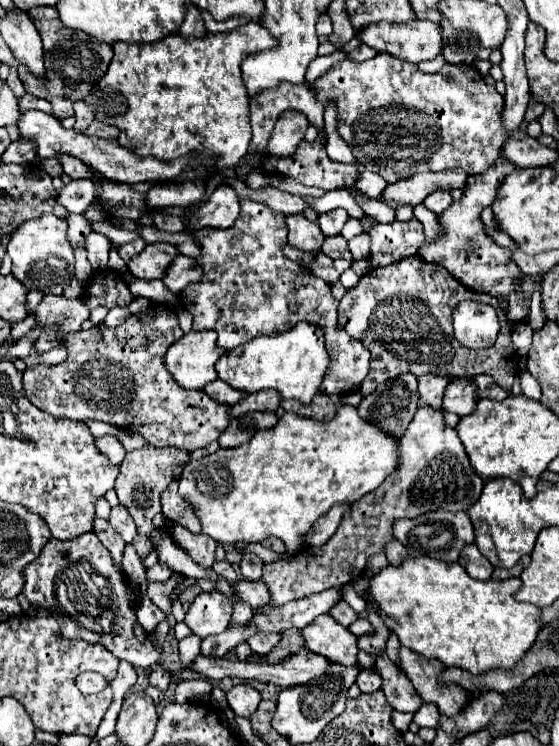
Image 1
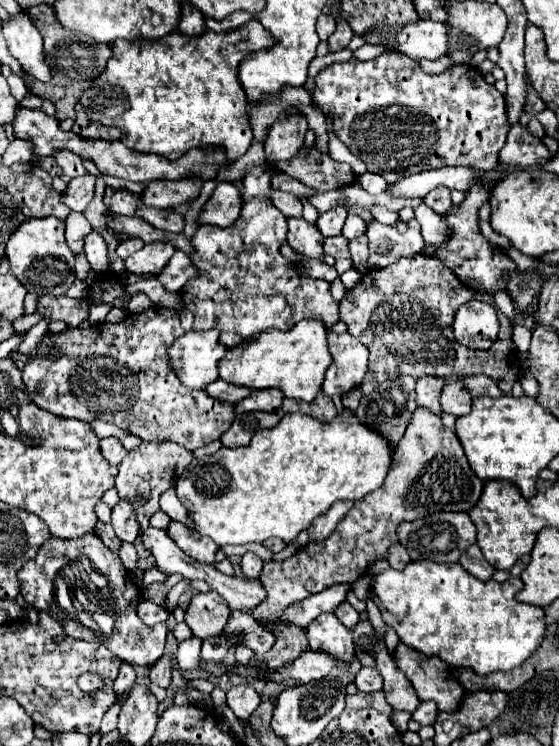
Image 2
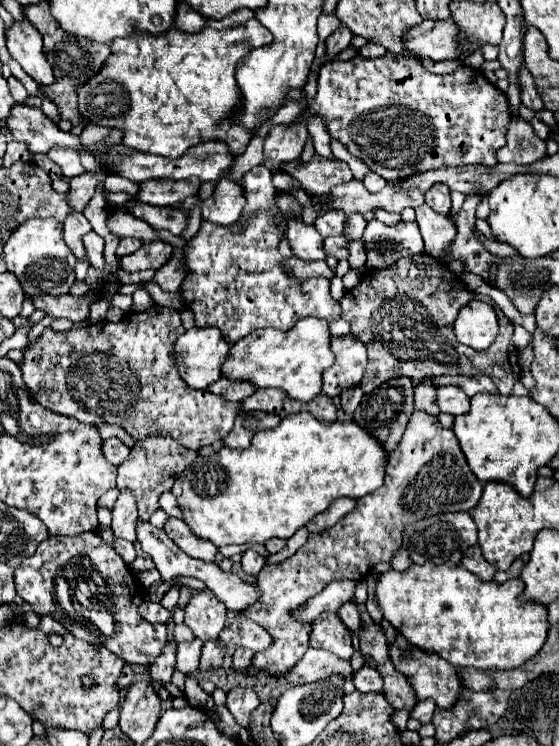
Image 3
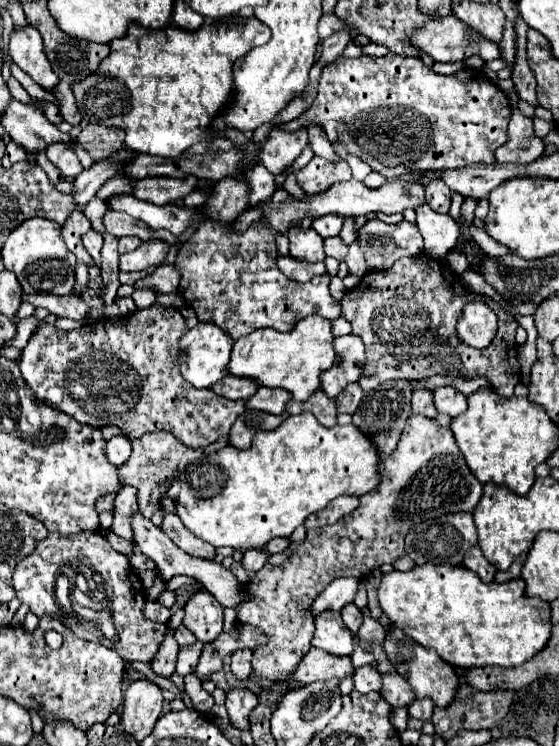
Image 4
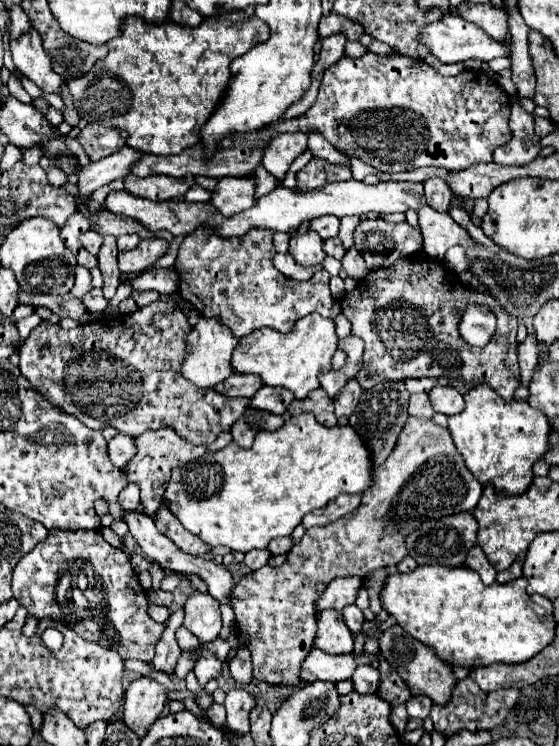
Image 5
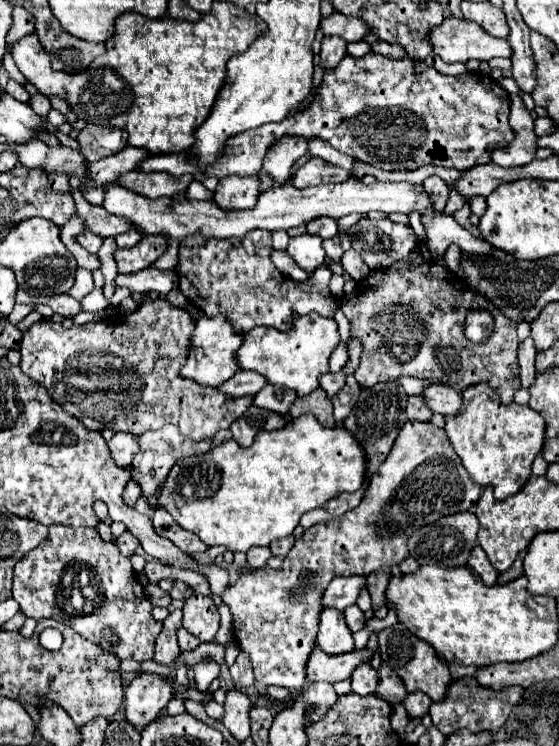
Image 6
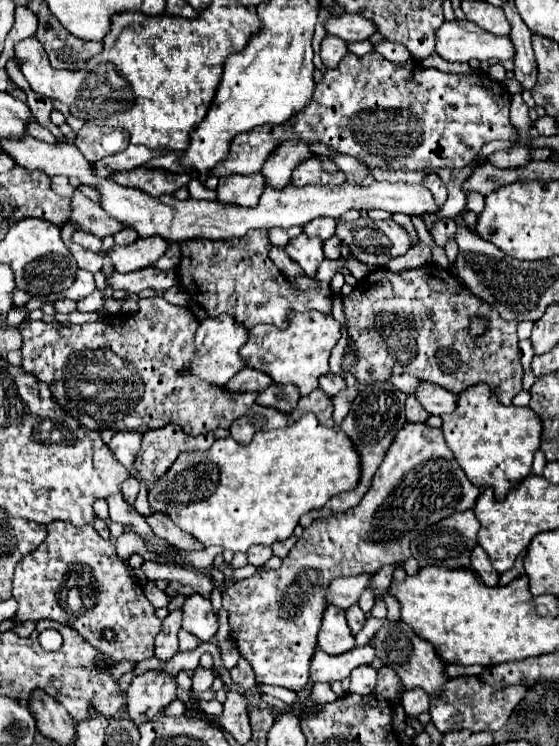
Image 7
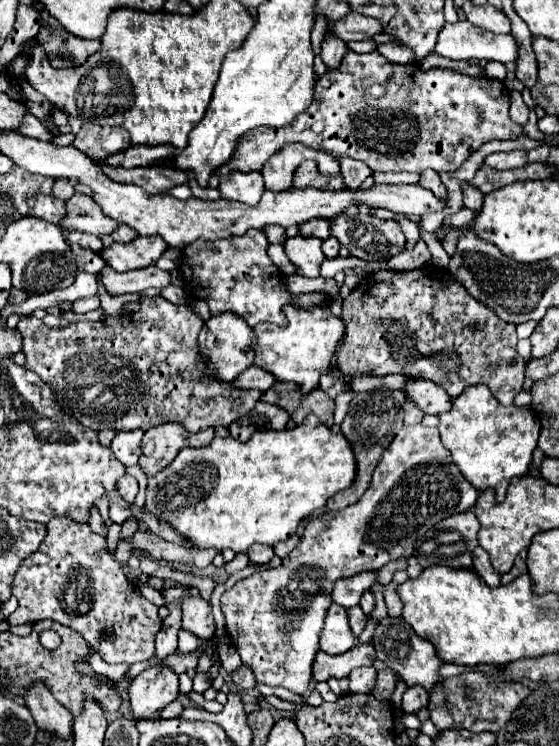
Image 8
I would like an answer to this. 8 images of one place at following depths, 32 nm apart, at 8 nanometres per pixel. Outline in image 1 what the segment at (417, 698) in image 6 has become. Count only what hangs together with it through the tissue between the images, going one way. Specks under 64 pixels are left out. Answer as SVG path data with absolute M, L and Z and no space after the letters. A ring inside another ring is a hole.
M422 704L422 708L414 714L414 722L420 728L436 728L438 718L440 718L440 712L434 704Z

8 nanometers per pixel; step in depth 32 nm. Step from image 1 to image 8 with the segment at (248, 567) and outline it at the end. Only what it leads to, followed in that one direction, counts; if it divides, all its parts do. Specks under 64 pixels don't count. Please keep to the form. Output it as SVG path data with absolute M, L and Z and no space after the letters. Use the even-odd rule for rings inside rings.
M252 544L250 550L248 550L250 562L254 562L258 566L268 564L272 556L274 556L274 550L272 550L272 546L266 546L266 544Z

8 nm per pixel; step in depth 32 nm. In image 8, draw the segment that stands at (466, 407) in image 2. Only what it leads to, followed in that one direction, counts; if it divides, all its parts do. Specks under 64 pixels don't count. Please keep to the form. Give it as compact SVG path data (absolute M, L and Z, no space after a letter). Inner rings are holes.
M412 380L406 398L414 400L426 414L442 414L452 408L452 396L430 380Z

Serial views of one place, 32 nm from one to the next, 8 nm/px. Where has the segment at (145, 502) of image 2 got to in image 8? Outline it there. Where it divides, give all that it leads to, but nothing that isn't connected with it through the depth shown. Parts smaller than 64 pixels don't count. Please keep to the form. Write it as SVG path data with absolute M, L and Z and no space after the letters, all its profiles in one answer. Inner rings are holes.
M174 422L154 426L144 432L138 466L146 476L158 474L178 456L182 448L202 448L208 446L212 438L214 438L214 428L192 434Z

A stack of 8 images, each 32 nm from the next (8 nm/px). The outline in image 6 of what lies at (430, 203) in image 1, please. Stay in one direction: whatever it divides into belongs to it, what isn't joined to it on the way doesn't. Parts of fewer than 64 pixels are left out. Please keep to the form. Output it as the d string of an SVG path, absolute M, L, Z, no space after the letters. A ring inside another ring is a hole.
M432 176L432 178L424 180L424 188L426 188L426 192L428 192L428 196L430 196L432 204L434 204L434 210L442 212L446 202L448 202L448 194L450 194L448 184L444 180L440 180L438 176Z

